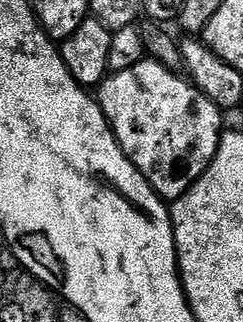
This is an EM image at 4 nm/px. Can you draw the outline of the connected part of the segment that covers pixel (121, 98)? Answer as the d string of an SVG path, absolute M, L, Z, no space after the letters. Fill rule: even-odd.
M143 60L124 71L109 73L98 87L98 101L116 133L124 154L146 176L146 180L161 198L181 198L192 183L197 182L208 170L208 165L220 150L220 140L225 133L225 115L183 73L155 60Z

